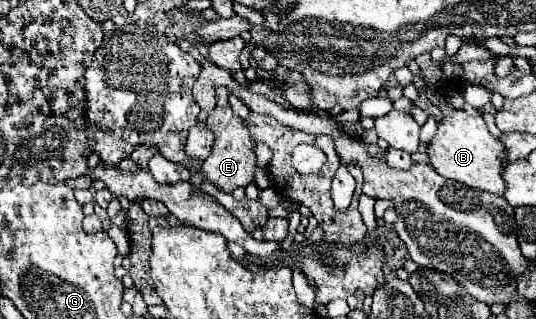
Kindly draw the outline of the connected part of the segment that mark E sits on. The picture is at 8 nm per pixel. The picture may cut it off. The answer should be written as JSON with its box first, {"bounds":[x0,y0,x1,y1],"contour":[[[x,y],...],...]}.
{"bounds":[202,90,256,192],"contour":[[[218,90],[218,104],[216,108],[210,112],[206,124],[214,134],[214,146],[212,146],[212,154],[208,156],[208,160],[202,164],[202,174],[204,178],[214,184],[216,188],[220,188],[222,192],[232,192],[236,188],[244,188],[254,180],[254,170],[256,170],[256,158],[254,158],[254,142],[250,142],[250,134],[246,134],[246,126],[244,122],[232,112],[230,104],[228,104],[228,90]]]}

